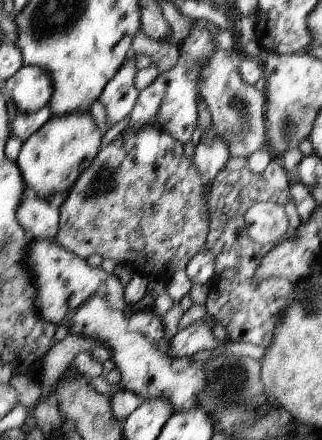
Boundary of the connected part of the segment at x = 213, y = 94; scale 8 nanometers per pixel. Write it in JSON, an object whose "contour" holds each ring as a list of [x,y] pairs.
{"contour":[[[215,49],[213,55],[205,61],[205,65],[201,67],[199,71],[199,77],[197,84],[202,99],[205,101],[213,117],[212,128],[221,135],[227,143],[229,143],[229,153],[231,157],[243,157],[249,159],[249,157],[256,151],[261,151],[269,148],[269,137],[267,137],[267,99],[264,92],[258,91],[255,86],[248,85],[243,82],[240,77],[237,65],[231,57],[231,51],[225,51],[221,49]]]}

